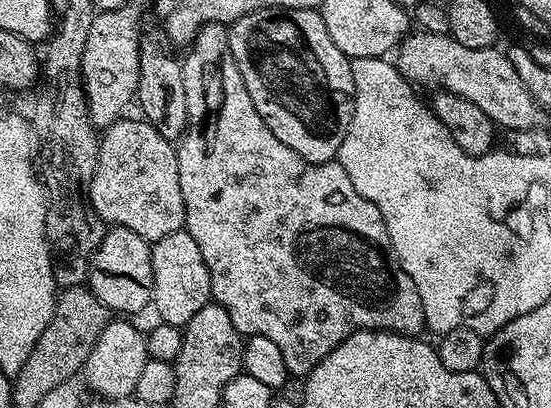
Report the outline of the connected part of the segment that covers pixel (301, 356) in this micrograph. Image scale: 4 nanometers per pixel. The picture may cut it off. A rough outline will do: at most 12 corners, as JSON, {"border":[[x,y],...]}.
{"border":[[204,24],[184,231],[242,337],[304,377],[426,331],[383,214],[263,122]]}

